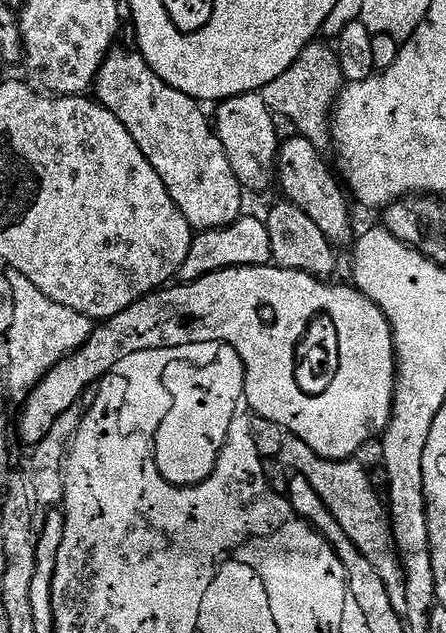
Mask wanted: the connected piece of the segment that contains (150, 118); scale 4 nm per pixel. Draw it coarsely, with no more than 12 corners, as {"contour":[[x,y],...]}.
{"contour":[[113,48],[95,100],[130,131],[193,230],[246,193],[197,102]]}

